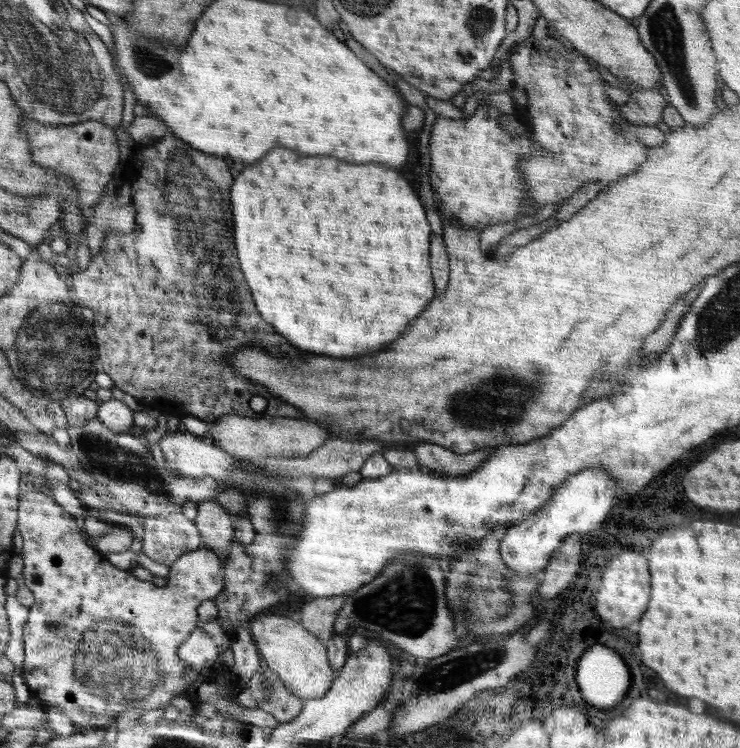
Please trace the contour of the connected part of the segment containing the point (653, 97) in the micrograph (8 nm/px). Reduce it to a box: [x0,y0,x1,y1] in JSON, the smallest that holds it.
[617,90,670,126]

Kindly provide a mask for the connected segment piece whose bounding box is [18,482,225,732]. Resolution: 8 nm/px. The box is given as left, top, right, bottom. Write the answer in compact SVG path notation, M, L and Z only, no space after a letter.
M30 484L30 490L22 496L20 507L18 507L18 530L24 539L23 557L23 577L24 584L34 595L34 605L30 606L29 616L23 628L23 651L25 659L23 662L22 674L25 678L28 690L32 696L32 703L39 705L43 709L56 706L61 712L70 718L77 732L84 732L88 729L108 727L114 723L116 717L121 712L134 709L142 709L144 713L160 706L169 706L170 700L174 696L180 696L190 685L184 678L186 668L189 666L178 658L178 647L190 636L190 633L197 628L199 618L196 610L208 597L215 597L224 588L223 562L208 549L197 549L186 555L180 556L170 567L168 582L165 586L158 587L152 581L139 580L134 577L130 570L120 569L109 563L105 556L93 547L86 544L79 533L75 518L65 512L54 499L46 497L45 493L38 491L38 486Z

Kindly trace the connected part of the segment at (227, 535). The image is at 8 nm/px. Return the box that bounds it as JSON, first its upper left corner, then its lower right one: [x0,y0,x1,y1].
[196,501,234,550]

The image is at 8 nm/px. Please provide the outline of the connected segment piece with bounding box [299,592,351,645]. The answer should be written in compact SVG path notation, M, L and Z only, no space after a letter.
M351 592L347 594L335 594L334 596L318 596L316 600L312 600L301 609L300 622L310 634L313 634L321 643L326 645L328 639L334 631L334 618L337 612L343 607L344 601L350 596Z

